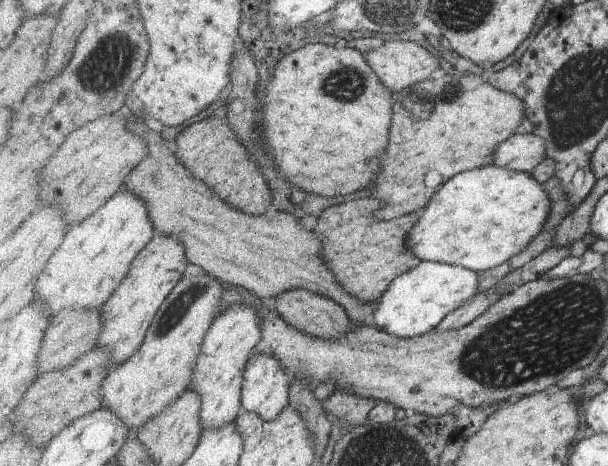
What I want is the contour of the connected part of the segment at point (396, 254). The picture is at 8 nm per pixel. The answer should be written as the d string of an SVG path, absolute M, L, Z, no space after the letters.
M371 196L333 205L325 209L313 235L324 242L324 261L336 281L361 304L377 303L392 282L422 262L408 249L408 233L418 223L418 213L393 220L381 220L375 213L385 205Z

